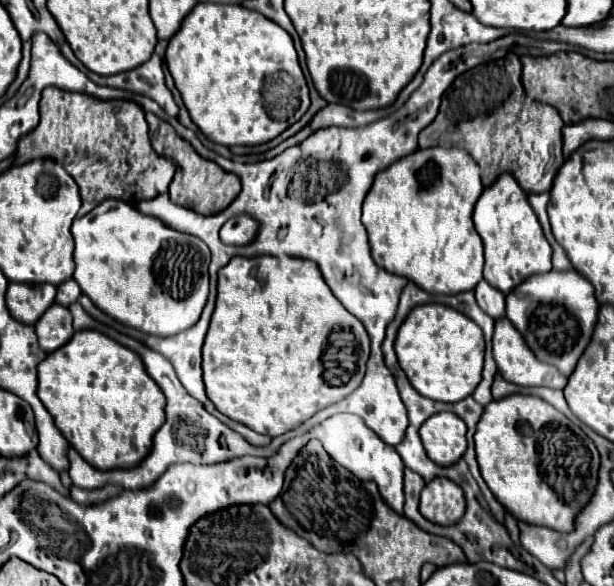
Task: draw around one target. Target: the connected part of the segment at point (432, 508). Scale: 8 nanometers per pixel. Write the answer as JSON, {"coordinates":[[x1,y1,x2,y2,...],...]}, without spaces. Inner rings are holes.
{"coordinates":[[444,477,428,481,420,493,420,513,436,525,456,523,466,509,462,489]]}

